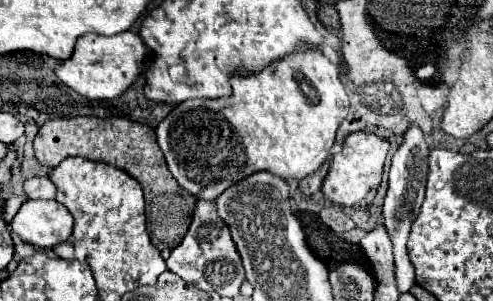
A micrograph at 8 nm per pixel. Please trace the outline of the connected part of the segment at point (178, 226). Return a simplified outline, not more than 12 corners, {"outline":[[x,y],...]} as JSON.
{"outline":[[127,118],[49,120],[35,158],[117,166],[147,204],[157,250],[185,236],[193,200],[155,132]]}

